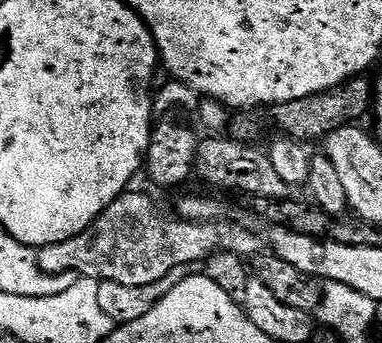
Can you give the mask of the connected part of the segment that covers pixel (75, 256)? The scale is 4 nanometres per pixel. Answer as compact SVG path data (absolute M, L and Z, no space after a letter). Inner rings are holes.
M126 191L120 197L116 197L79 235L63 239L63 243L40 246L37 249L37 262L42 271L51 276L73 271L78 272L81 277L90 277L99 282L123 283L123 287L147 287L147 283L155 283L155 279L163 279L163 275L175 271L175 267L196 266L196 261L204 263L214 253L230 253L242 259L253 259L262 252L262 238L260 241L251 230L236 225L235 222L229 221L230 219L183 221L177 215L168 217L167 214L157 210L156 203L147 194L133 192Z

